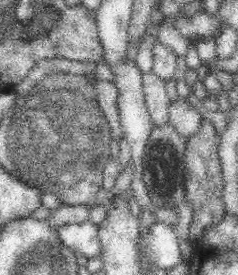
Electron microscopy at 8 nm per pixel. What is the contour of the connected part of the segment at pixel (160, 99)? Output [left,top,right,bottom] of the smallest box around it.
[142,74,172,126]

